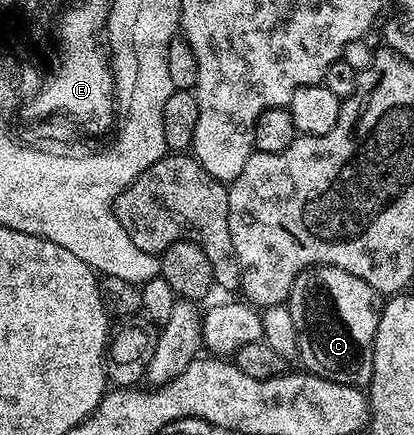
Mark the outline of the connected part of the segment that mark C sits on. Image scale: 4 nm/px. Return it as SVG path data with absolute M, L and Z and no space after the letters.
M318 264L302 270L295 278L289 291L287 307L295 321L297 335L297 356L302 360L304 371L331 382L349 384L353 388L364 389L373 376L373 347L375 334L379 330L379 318L383 307L382 297L363 278L347 274L333 264Z

